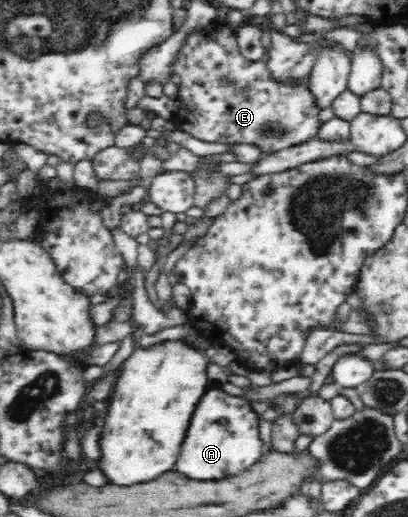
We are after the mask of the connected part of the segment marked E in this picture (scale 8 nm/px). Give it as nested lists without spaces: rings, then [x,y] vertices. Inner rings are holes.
[[[215,18],[209,24],[188,34],[185,43],[177,54],[174,72],[179,75],[179,109],[174,115],[177,128],[185,130],[205,142],[221,144],[243,143],[257,146],[262,154],[275,153],[292,146],[307,142],[318,136],[321,126],[318,100],[311,91],[311,76],[303,75],[299,79],[275,79],[268,62],[262,59],[249,61],[238,50],[236,30],[229,30],[229,22]],[[213,30],[229,30],[227,40],[213,40]]]

